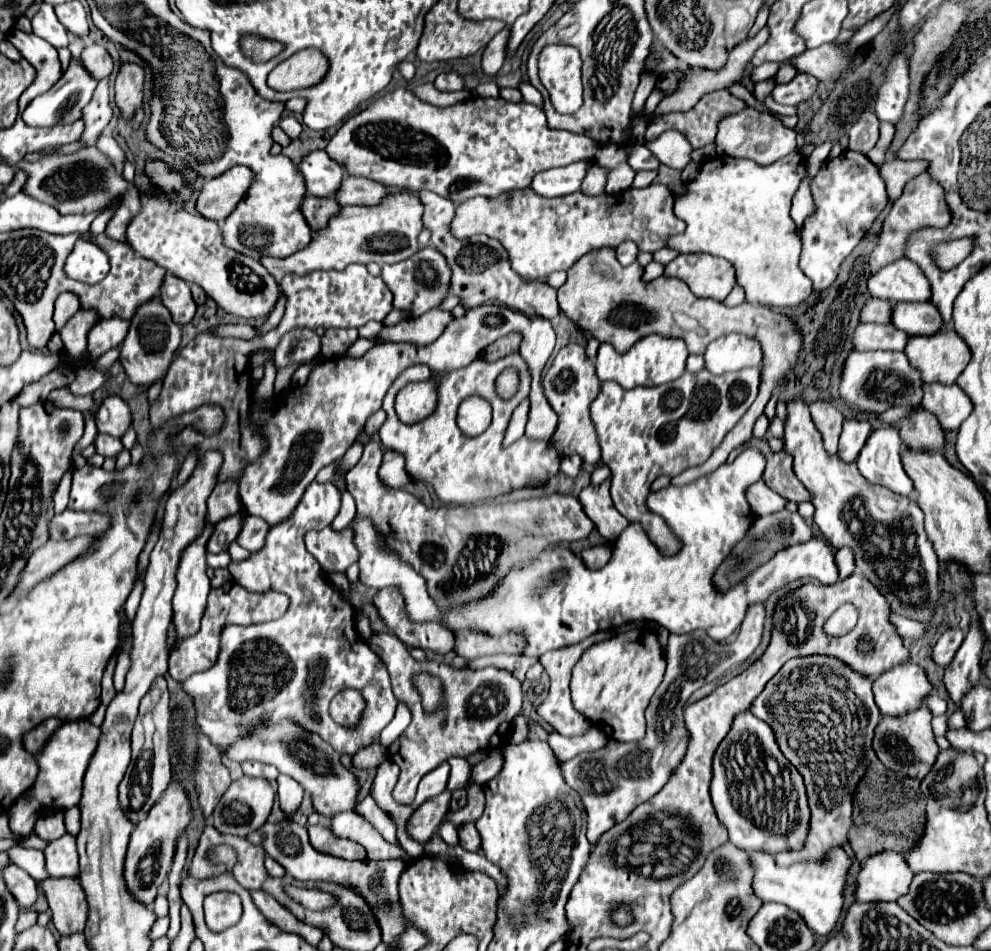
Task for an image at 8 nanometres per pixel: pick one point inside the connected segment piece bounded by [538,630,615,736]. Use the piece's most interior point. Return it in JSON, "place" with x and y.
{"place":[557,709]}

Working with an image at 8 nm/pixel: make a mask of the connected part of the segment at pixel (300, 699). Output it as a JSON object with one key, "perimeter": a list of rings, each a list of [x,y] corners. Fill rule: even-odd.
{"perimeter":[[[314,481],[306,489],[298,507],[292,511],[290,519],[284,519],[282,523],[278,523],[278,527],[270,529],[264,549],[258,553],[252,553],[246,561],[238,561],[230,565],[232,577],[242,587],[280,587],[280,593],[290,597],[290,607],[282,619],[276,619],[270,623],[258,623],[248,627],[228,625],[222,631],[220,657],[216,665],[204,673],[194,673],[182,683],[186,693],[194,697],[198,725],[202,727],[202,733],[208,735],[222,753],[226,753],[224,749],[230,743],[234,743],[234,739],[252,735],[258,729],[258,725],[292,721],[310,733],[318,733],[322,741],[330,743],[338,753],[354,755],[358,749],[368,747],[372,741],[376,741],[380,731],[394,717],[398,699],[392,693],[386,665],[374,651],[370,651],[364,639],[360,639],[356,631],[356,615],[354,615],[356,611],[346,601],[346,597],[342,597],[338,589],[326,583],[320,563],[306,551],[306,545],[304,545],[304,535],[308,531],[324,529],[332,525],[334,517],[340,511],[340,501],[342,501],[342,491],[336,485]],[[344,689],[358,689],[362,691],[362,697],[366,699],[362,725],[356,729],[348,729],[334,723],[328,713],[328,705],[332,697]]]}

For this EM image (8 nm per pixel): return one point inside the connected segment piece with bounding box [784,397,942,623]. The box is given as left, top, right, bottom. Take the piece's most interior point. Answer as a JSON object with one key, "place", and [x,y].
{"place":[885,530]}

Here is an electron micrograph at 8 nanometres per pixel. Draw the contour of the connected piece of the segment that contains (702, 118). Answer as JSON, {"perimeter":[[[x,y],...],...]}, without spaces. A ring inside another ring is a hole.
{"perimeter":[[[728,89],[712,91],[712,93],[704,95],[690,111],[684,111],[684,113],[668,113],[668,115],[656,117],[654,123],[650,123],[648,129],[646,129],[646,141],[654,141],[666,129],[678,129],[678,131],[682,131],[688,137],[688,141],[694,145],[694,149],[700,149],[700,147],[710,145],[714,141],[716,125],[718,125],[720,117],[726,117],[730,113],[738,113],[740,109],[746,109],[746,103],[742,99],[738,99],[738,97],[734,97]]]}

